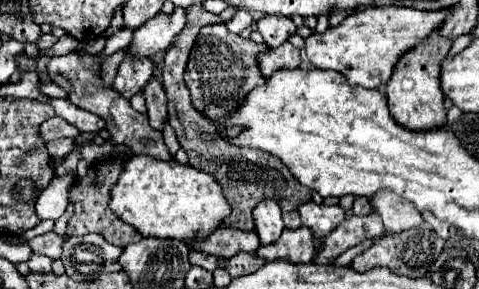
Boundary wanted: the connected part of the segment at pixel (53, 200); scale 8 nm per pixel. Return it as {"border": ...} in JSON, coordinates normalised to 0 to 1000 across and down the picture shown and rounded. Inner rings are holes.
{"border":[[[165,464],[161,484],[157,484],[157,519],[136,540],[136,554],[115,574],[115,609],[102,637],[98,657],[90,657],[77,685],[77,706],[73,706],[73,727],[77,727],[77,747],[86,761],[119,761],[132,734],[136,734],[136,713],[140,713],[140,678],[144,678],[144,651],[148,637],[157,630],[157,595],[161,595],[161,567],[169,554],[169,526],[165,512],[177,505],[177,498],[194,498],[194,484],[203,478],[207,464]]]}

